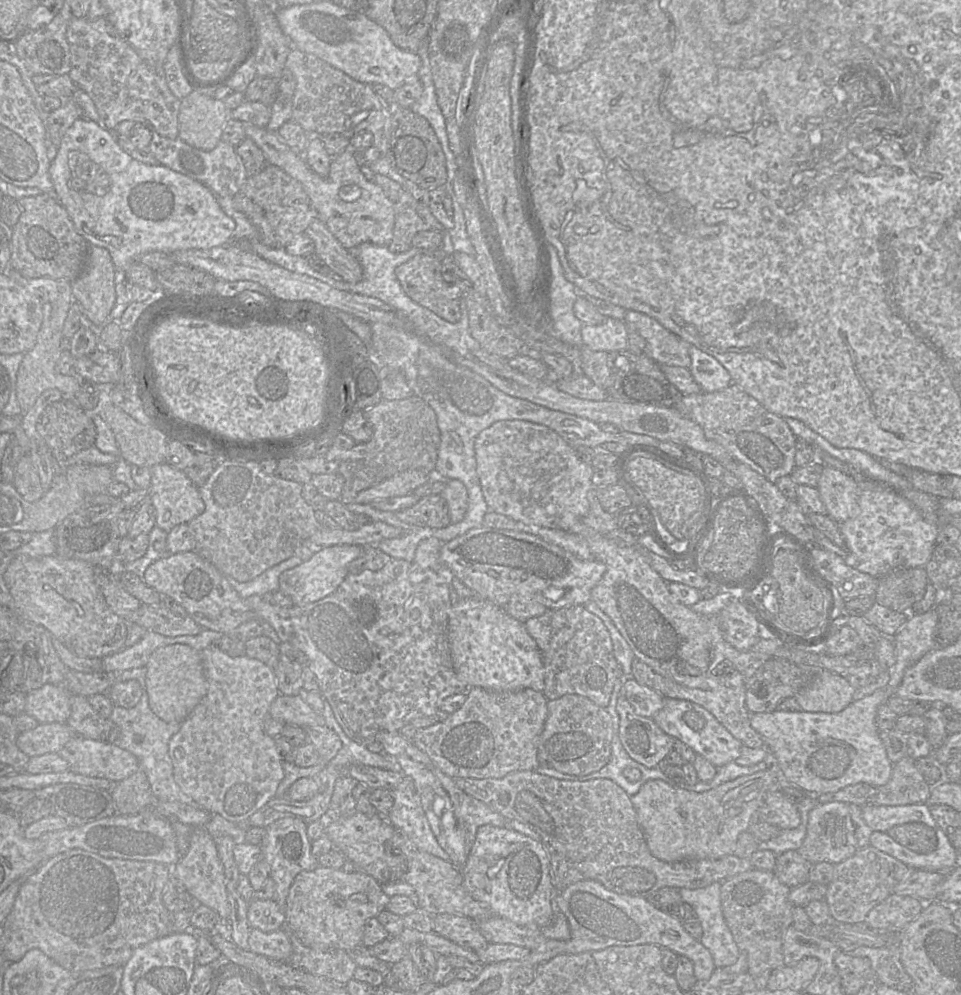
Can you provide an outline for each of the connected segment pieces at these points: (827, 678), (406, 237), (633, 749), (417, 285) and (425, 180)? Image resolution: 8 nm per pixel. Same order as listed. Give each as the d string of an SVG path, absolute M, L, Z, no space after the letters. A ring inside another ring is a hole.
M820 670L796 695L803 711L836 713L854 700L854 688L845 678L829 670Z
M407 191L394 204L394 214L393 239L388 245L393 253L403 253L412 248L412 239L420 231L446 231L433 216L429 205L419 203Z
M619 695L616 711L620 718L619 738L631 759L651 769L660 766L664 758L674 751L676 738L666 734L652 718L637 715L624 695Z
M417 254L398 266L395 269L395 274L404 292L414 302L450 323L457 323L460 320L461 292L446 281L447 273L442 271L440 256Z
M410 108L392 109L391 136L385 157L399 174L427 191L444 187L447 181L445 154L433 128Z

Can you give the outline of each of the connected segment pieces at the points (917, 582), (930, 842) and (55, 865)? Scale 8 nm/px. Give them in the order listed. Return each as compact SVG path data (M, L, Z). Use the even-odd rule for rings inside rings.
M925 567L896 570L879 579L874 597L882 606L910 613L912 606L923 599L929 582Z
M908 822L890 828L887 833L900 845L916 852L927 855L937 851L939 837L936 831L927 824Z
M79 848L51 857L35 871L24 875L26 881L3 923L7 943L2 954L13 963L30 950L40 949L72 973L125 965L138 947L175 933L173 913L162 902L162 894L170 884L171 866L174 865L107 858Z

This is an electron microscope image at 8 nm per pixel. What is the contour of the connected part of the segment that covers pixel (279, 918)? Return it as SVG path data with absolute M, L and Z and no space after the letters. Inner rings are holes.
M273 899L248 903L248 922L251 928L268 933L284 927L284 908L281 908Z

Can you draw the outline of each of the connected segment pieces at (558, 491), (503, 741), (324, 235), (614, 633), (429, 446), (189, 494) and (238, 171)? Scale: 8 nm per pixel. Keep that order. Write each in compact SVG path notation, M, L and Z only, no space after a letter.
M523 420L496 421L478 434L474 449L477 474L489 511L508 516L516 522L564 530L583 538L594 537L598 533L584 523L590 509L588 493L595 488L592 483L594 469L581 461L575 449L555 431Z
M469 687L463 705L444 721L416 730L413 744L426 753L433 763L446 775L457 778L502 778L509 773L536 771L537 741L547 718L547 698L532 689L518 691L492 691Z
M318 217L311 221L304 234L313 241L314 253L338 278L351 284L362 279L363 270L356 257L341 245Z
M589 601L584 606L589 612L603 621L605 627L610 633L614 657L620 665L624 677L632 677L632 665L636 657L628 642L616 628L609 616L607 616L594 601Z
M411 396L402 400L382 400L374 407L364 410L365 418L371 423L373 435L367 442L356 443L351 449L343 449L332 445L323 455L313 458L298 458L299 463L312 475L340 474L344 477L344 486L340 501L344 505L354 503L357 494L378 483L406 470L419 470L433 473L440 446L440 431L434 410L420 397Z
M167 462L156 464L150 468L151 483L149 494L156 511L156 526L165 532L181 523L189 523L192 519L202 514L205 504L200 497L198 487L181 470L178 470Z
M133 120L122 121L111 131L116 138L119 136L127 136L130 138L131 130L134 127L141 126L146 127L151 132L149 148L161 165L201 182L215 196L233 197L246 182L248 175L242 158L237 154L234 146L222 140L220 140L213 150L204 151L188 145L179 137L169 139L159 135L149 122L136 122Z

